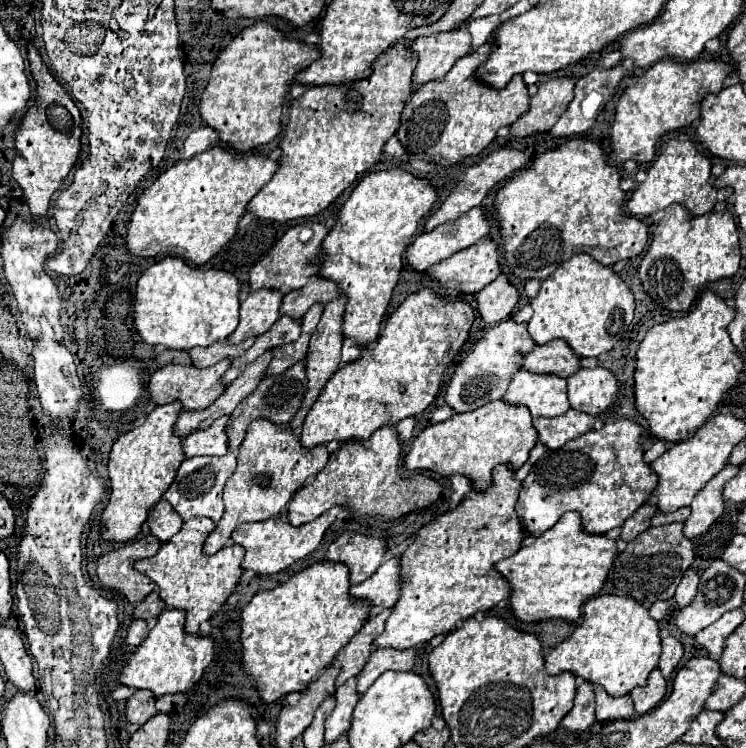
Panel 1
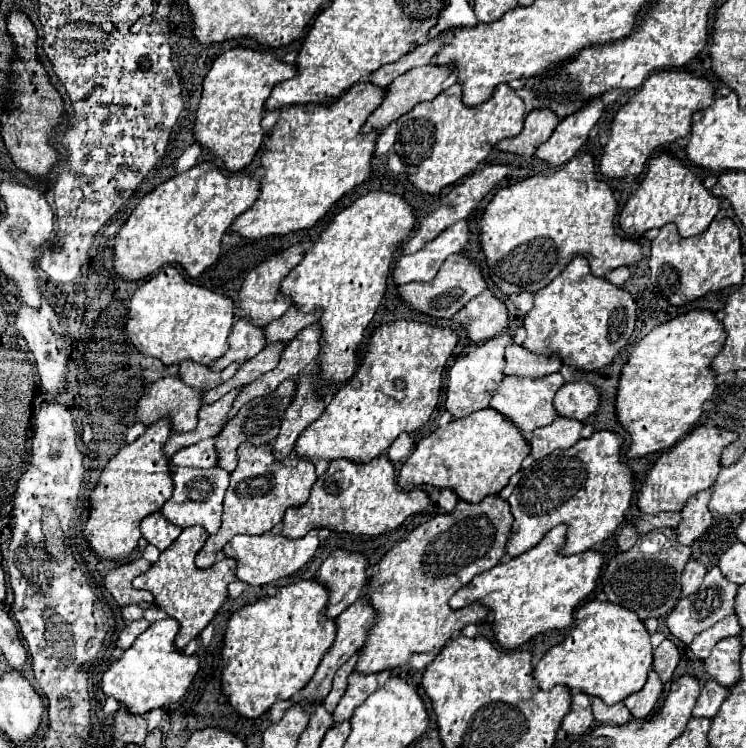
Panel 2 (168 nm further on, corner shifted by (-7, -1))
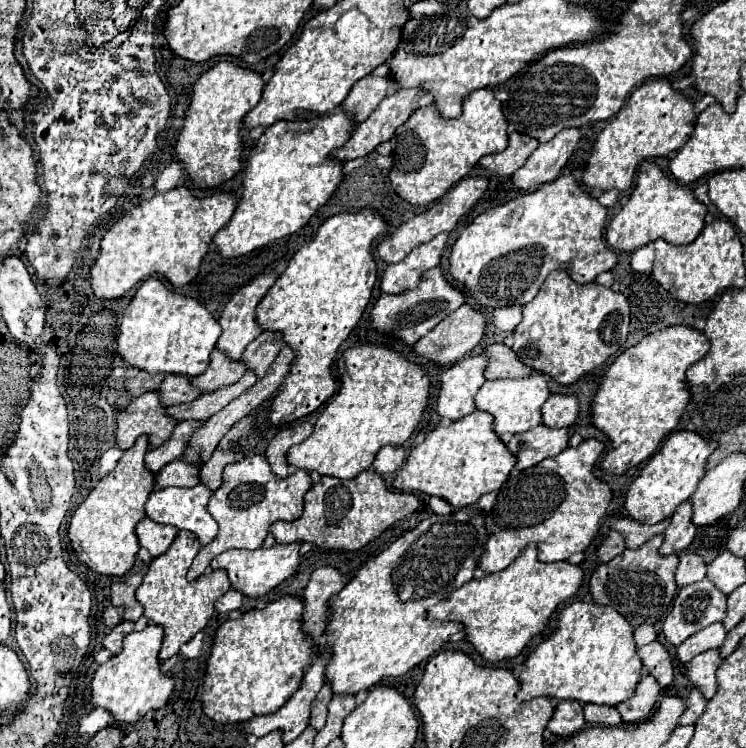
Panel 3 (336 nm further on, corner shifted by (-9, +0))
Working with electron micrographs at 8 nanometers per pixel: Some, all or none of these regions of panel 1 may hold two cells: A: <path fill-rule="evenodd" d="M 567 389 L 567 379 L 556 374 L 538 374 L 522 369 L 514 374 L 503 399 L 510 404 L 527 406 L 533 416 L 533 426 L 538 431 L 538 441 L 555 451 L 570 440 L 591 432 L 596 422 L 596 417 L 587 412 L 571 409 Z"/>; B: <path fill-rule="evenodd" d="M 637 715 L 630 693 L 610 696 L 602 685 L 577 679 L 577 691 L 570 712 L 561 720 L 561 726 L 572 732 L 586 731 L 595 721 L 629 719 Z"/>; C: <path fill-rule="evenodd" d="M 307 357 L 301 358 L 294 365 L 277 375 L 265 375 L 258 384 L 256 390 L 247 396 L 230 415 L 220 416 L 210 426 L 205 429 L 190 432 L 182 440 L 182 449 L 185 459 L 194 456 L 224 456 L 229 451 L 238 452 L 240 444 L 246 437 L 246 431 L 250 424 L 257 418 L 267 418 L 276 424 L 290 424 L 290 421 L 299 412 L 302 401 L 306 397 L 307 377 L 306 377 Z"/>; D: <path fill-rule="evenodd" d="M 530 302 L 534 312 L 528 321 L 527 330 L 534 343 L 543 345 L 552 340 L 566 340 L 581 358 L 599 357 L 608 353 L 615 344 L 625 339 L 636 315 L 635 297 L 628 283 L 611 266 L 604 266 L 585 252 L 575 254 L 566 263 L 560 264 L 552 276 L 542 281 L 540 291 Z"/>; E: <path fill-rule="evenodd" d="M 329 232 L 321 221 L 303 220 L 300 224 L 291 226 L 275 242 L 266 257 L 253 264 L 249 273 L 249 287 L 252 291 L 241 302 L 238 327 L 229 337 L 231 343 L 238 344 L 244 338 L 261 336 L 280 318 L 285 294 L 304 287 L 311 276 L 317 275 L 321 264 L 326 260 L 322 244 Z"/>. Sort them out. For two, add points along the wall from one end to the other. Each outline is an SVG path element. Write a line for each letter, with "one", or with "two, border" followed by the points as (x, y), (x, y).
A: two, border (571, 409), (551, 417), (543, 417), (541, 415), (533, 417)
B: two, border (593, 685), (595, 717), (597, 719)
C: two, border (230, 415), (225, 429), (230, 450)
D: one
E: two, border (252, 291), (259, 287), (269, 287), (277, 289), (284, 295)

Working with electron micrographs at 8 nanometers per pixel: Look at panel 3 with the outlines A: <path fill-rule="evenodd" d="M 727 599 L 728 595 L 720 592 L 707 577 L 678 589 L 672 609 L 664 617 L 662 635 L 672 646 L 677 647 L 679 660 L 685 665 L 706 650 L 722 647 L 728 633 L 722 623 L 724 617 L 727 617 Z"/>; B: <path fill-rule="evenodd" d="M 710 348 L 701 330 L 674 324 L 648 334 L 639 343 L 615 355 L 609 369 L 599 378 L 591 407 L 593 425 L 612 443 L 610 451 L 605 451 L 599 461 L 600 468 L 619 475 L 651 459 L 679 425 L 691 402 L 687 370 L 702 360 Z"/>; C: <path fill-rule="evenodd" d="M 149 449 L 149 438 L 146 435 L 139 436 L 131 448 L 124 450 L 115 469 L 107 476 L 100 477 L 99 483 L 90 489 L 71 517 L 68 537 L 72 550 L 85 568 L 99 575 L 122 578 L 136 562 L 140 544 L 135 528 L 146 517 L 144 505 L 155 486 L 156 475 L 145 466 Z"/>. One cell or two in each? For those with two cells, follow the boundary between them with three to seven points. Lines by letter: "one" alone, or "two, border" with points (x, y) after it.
A: two, border (721, 622), (714, 621), (706, 625), (701, 630), (687, 637), (677, 647)
B: one
C: one

